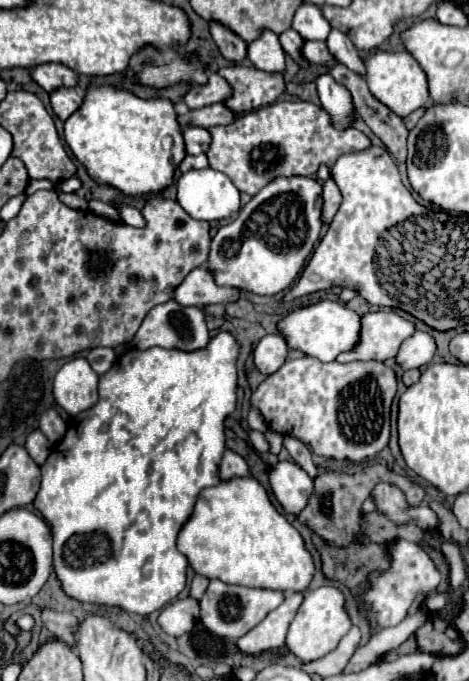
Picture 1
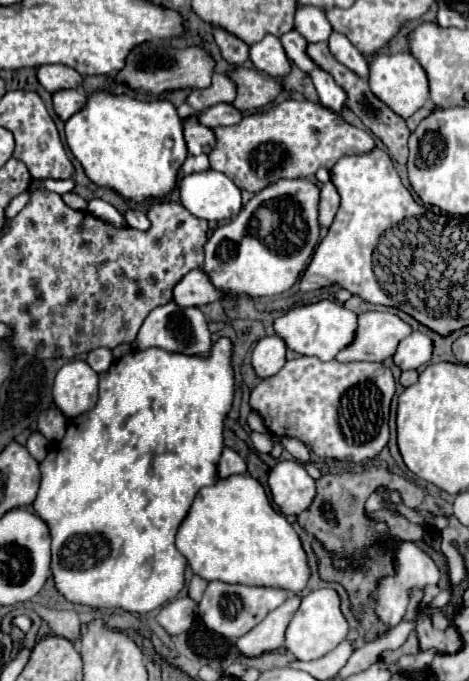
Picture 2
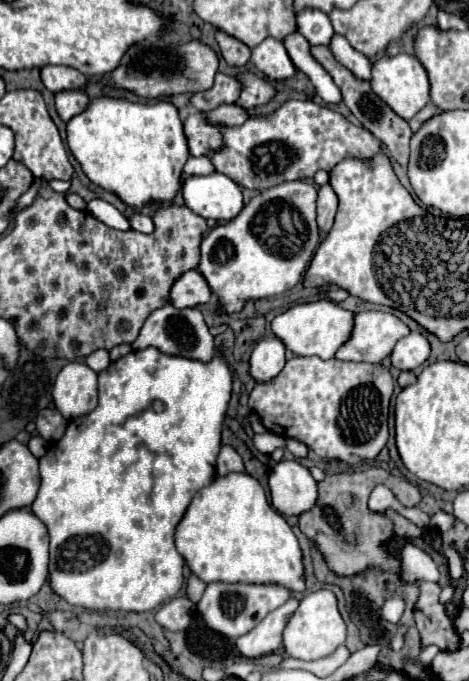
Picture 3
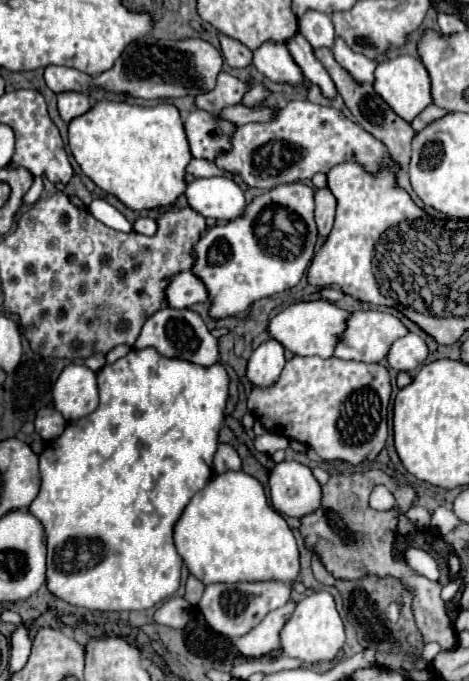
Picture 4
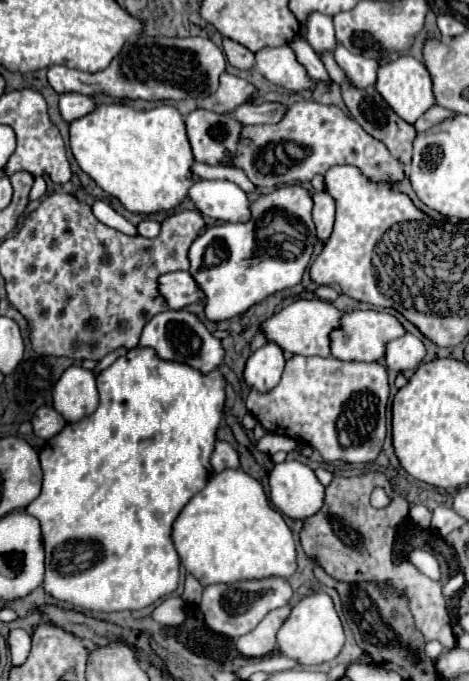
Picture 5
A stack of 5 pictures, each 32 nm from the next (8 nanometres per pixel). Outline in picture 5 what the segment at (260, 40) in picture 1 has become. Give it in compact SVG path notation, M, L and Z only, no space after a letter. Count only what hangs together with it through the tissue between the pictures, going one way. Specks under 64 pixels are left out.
M268 46L256 52L256 68L272 84L284 86L288 90L310 90L314 82L306 74L304 66L296 60L290 46Z

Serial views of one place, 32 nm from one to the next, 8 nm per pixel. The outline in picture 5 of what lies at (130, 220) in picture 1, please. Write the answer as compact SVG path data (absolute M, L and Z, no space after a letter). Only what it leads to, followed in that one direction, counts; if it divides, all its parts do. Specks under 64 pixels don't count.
M146 218L146 220L142 220L142 222L136 224L136 230L138 230L138 234L142 234L142 236L146 236L146 238L154 238L154 236L158 236L158 232L160 232L160 224L158 224L156 220Z

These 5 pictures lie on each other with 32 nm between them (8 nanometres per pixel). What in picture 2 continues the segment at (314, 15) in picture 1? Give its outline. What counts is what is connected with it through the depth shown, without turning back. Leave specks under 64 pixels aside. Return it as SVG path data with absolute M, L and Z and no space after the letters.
M304 6L296 10L294 30L298 30L308 42L328 42L328 36L332 34L326 14L316 6Z

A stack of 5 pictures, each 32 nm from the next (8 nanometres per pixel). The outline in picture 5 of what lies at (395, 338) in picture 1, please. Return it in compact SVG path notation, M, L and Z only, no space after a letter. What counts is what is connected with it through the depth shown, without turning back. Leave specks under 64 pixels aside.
M376 310L346 312L342 316L340 328L332 332L332 356L346 362L378 362L380 358L384 358L384 348L388 340L396 340L404 334L404 326L392 314Z

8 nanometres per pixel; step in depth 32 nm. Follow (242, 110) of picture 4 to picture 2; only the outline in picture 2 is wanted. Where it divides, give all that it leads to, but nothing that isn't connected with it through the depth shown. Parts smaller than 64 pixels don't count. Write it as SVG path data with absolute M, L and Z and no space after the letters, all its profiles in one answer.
M216 104L212 108L206 108L204 112L196 112L194 116L198 118L200 124L204 124L208 128L216 128L216 126L232 126L232 124L238 124L244 114L238 112L230 104Z

